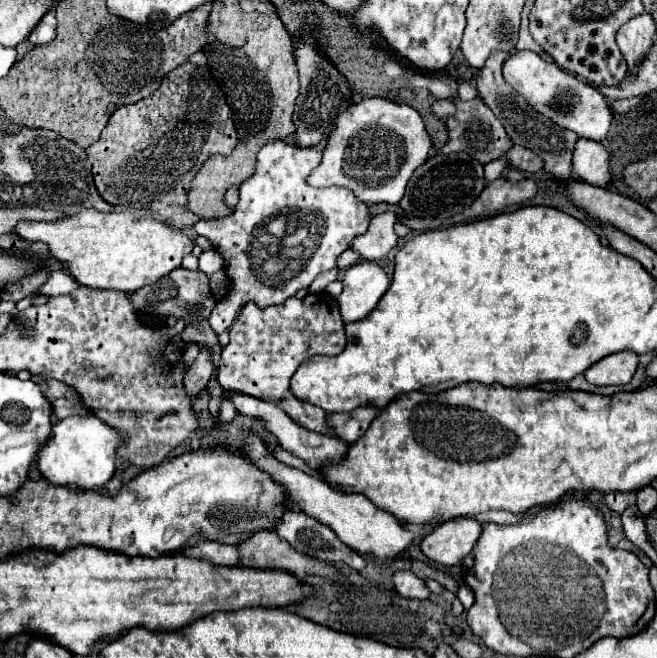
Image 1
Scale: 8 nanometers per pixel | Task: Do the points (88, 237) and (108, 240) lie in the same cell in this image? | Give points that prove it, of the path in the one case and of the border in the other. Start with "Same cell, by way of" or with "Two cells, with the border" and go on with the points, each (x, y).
Same cell, by way of (98, 237)

